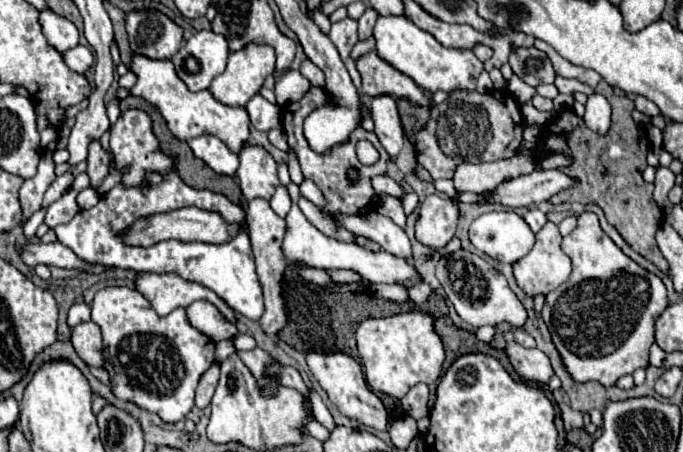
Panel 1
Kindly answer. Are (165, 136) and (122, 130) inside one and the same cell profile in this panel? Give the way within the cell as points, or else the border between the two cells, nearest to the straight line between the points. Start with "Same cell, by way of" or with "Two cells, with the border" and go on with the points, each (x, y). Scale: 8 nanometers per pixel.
Two cells, with the border (121, 111), (140, 109), (145, 110), (152, 117), (154, 134), (161, 142), (161, 149), (176, 159), (177, 172)

